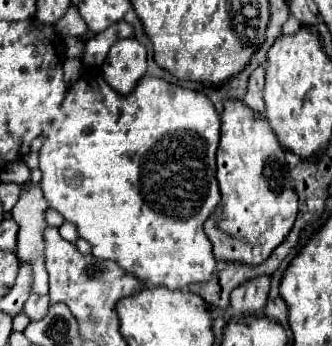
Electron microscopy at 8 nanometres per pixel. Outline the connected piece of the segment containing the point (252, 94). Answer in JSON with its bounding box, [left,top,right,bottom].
[243,65,265,117]

